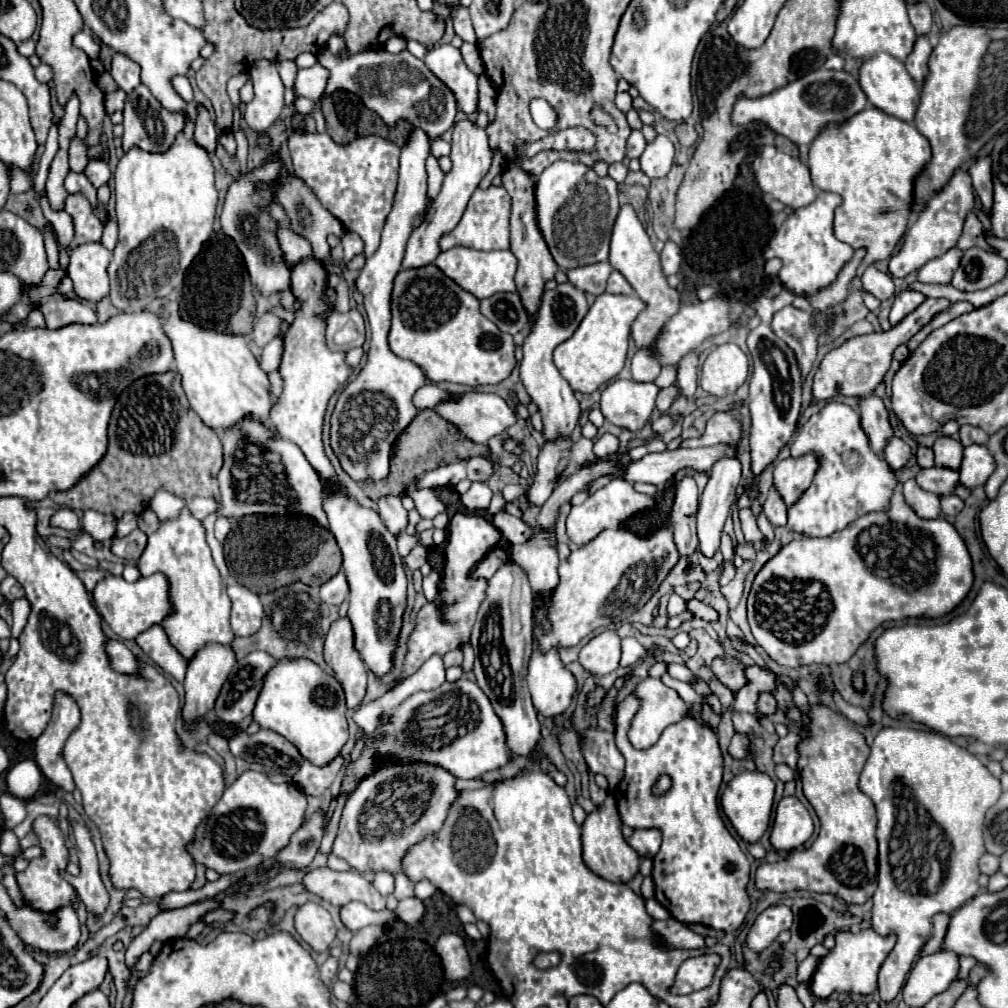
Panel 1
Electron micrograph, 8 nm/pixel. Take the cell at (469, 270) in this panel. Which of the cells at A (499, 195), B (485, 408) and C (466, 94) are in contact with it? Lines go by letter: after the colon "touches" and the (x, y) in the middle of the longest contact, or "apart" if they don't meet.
A: touches (473, 248)
B: apart
C: apart

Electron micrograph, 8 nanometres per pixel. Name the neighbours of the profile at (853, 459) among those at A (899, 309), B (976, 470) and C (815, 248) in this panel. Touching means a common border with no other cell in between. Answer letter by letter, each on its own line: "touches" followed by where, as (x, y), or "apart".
A: apart
B: apart
C: apart

